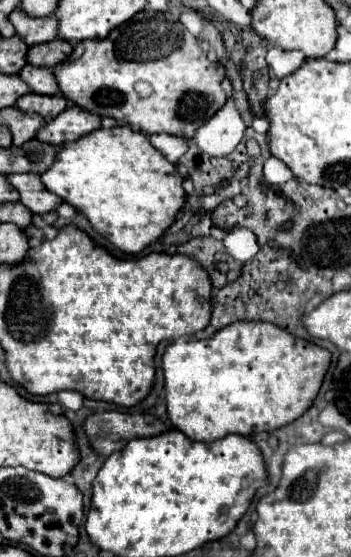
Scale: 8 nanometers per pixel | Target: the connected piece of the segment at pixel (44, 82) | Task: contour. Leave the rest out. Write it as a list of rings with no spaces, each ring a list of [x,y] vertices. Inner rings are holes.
[[[26,64],[24,70],[20,70],[20,78],[30,86],[32,92],[58,94],[58,82],[56,82],[54,72],[50,68],[40,68],[40,66]]]

